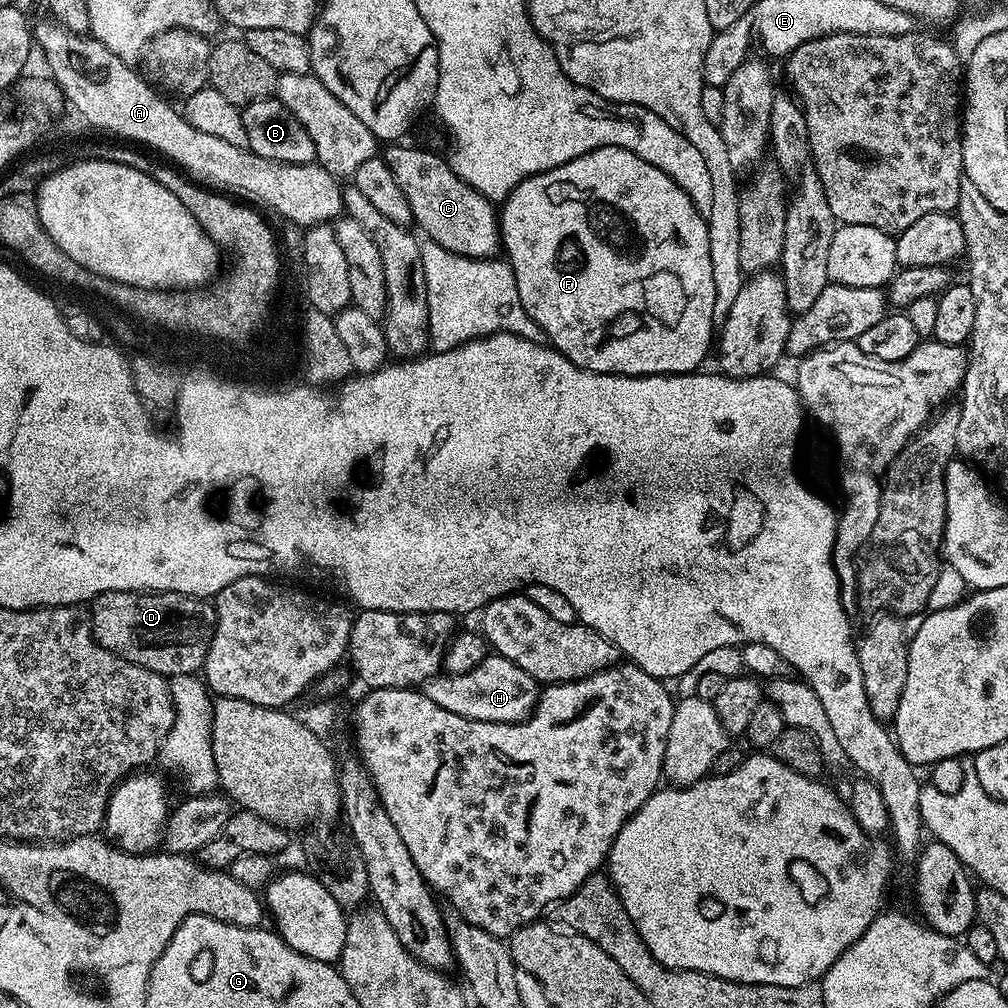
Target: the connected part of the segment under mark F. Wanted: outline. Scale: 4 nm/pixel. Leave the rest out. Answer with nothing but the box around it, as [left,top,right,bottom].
[498,146,714,376]

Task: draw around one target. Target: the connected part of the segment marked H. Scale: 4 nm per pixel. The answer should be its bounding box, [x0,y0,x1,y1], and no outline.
[422,654,542,724]

